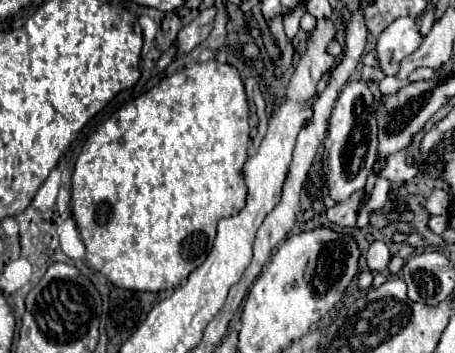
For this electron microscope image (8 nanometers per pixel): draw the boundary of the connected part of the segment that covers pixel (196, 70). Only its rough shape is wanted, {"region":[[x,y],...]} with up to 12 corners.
{"region":[[215,59],[83,145],[71,213],[115,287],[175,289],[245,207]]}

